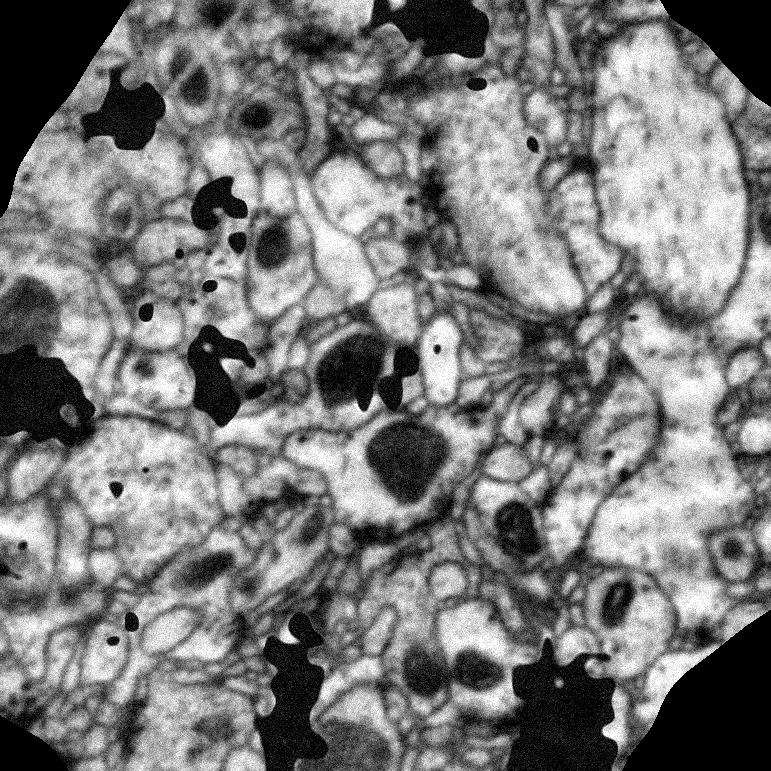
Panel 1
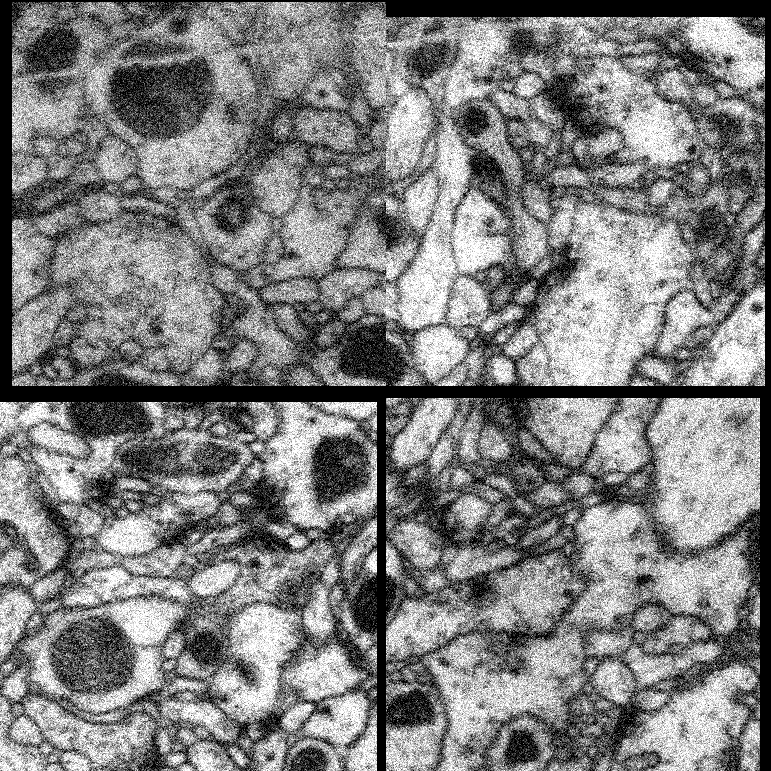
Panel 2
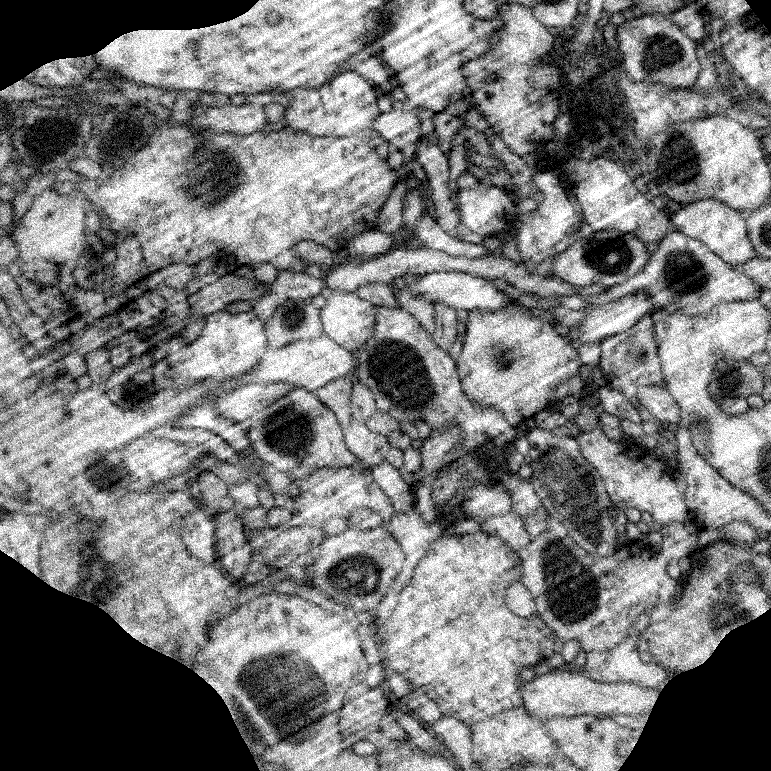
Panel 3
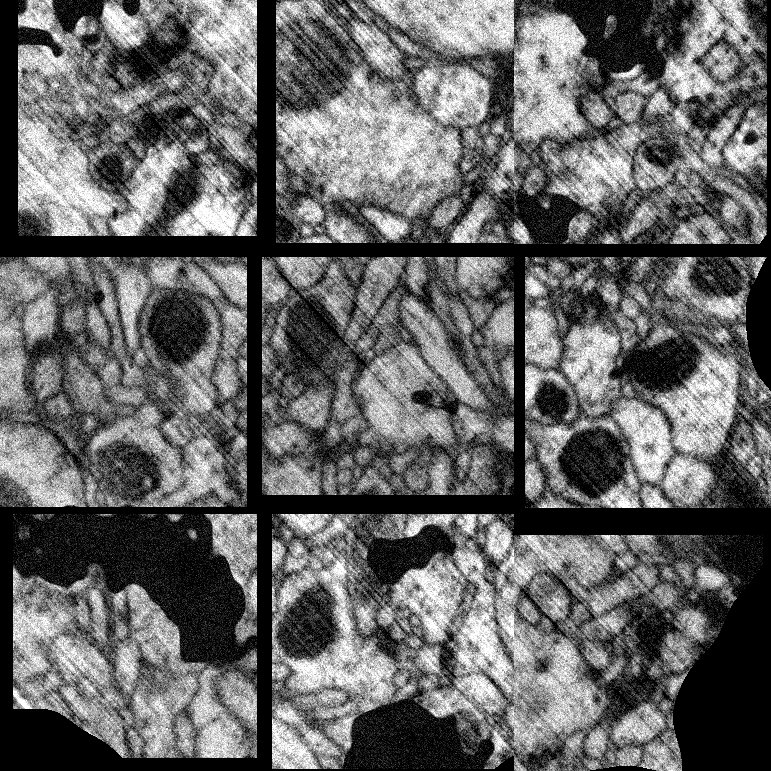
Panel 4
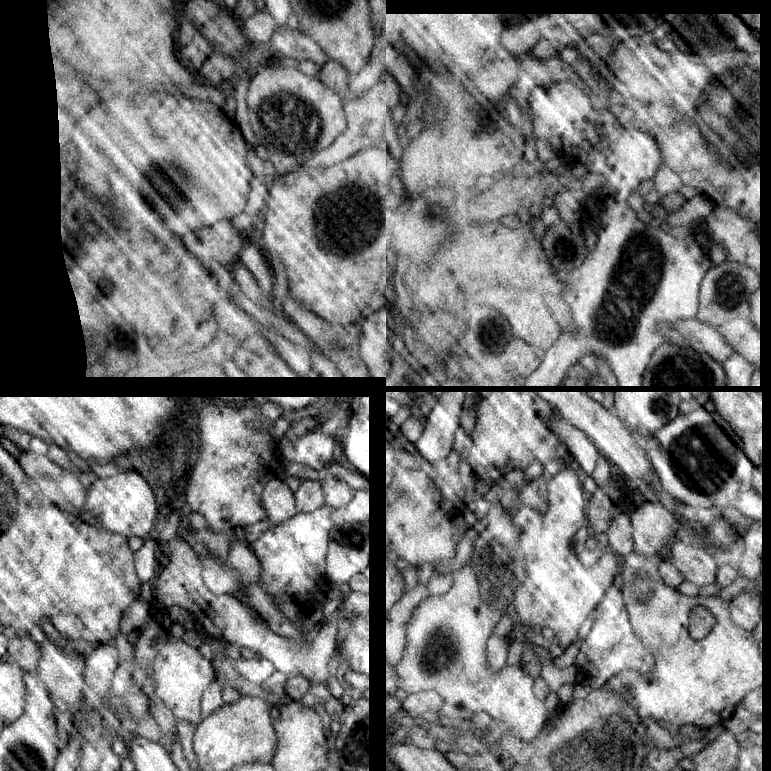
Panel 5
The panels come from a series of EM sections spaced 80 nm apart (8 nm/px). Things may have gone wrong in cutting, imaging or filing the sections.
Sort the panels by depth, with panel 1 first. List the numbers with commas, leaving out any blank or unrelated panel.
1, 2, 3, 4, 5

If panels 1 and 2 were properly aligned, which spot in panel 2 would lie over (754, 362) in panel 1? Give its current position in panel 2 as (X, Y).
(663, 628)

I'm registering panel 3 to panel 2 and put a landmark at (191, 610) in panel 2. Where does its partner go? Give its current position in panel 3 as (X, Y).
(698, 410)

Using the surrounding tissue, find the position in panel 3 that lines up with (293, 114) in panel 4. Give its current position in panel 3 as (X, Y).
(231, 221)

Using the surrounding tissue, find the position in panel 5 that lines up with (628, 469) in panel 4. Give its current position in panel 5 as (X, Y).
(741, 457)

